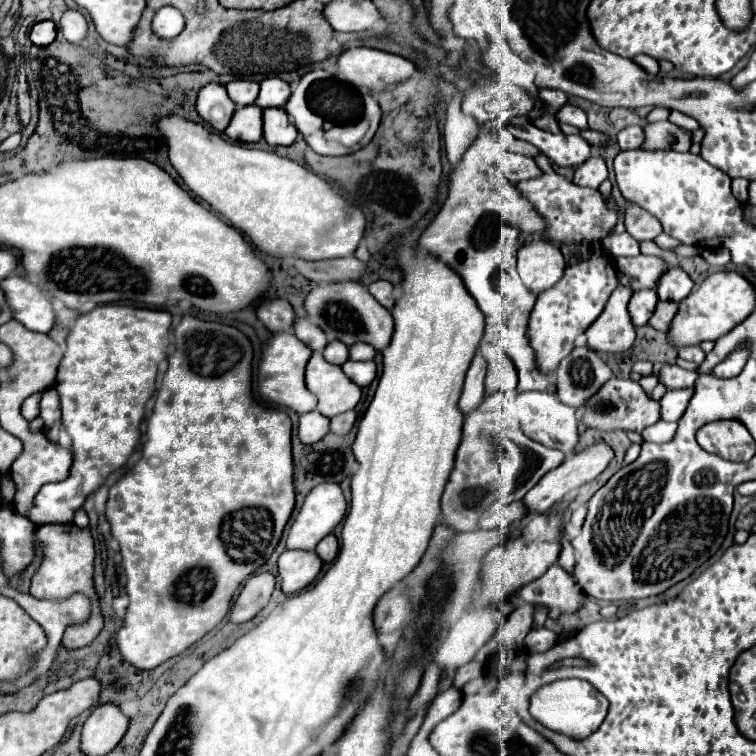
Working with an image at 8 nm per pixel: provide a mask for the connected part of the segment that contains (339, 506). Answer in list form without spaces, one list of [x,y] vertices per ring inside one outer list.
[[[319,484],[303,502],[295,522],[289,528],[287,548],[315,550],[317,542],[333,532],[345,518],[347,502],[339,484]]]

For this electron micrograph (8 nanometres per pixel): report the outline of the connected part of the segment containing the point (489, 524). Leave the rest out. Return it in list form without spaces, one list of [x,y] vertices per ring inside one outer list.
[[[497,500],[491,508],[487,508],[487,512],[483,512],[483,518],[479,518],[479,528],[481,530],[493,530],[499,526],[507,526],[507,524],[521,520],[525,514],[527,514],[527,510],[521,502],[501,504]]]

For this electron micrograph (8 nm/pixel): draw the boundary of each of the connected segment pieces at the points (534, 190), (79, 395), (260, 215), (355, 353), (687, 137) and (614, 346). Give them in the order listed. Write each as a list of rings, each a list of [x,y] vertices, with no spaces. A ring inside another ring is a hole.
[[[551,168],[546,169],[541,178],[516,183],[516,188],[523,192],[535,204],[535,208],[547,218],[547,222],[549,222],[547,234],[553,240],[571,240],[571,242],[579,242],[579,244],[581,242],[593,244],[593,242],[599,242],[603,236],[607,236],[609,230],[613,230],[613,226],[617,222],[615,210],[611,208],[611,204],[607,204],[607,200],[601,196],[599,190],[575,186],[573,182],[569,182]],[[552,179],[553,182],[554,180],[556,182],[556,188],[551,188]]]
[[[115,304],[97,306],[77,318],[67,336],[67,352],[55,380],[55,388],[61,396],[65,434],[69,432],[67,438],[69,442],[73,440],[73,466],[67,480],[39,490],[29,510],[33,524],[73,522],[85,498],[103,486],[109,474],[125,466],[139,444],[139,424],[145,416],[145,402],[155,392],[159,362],[167,356],[169,328],[171,314],[165,310]]]
[[[163,116],[157,120],[159,132],[163,132],[171,166],[179,172],[189,190],[207,202],[213,210],[223,214],[235,228],[239,228],[261,252],[279,258],[305,258],[305,260],[327,260],[351,256],[363,238],[365,216],[359,208],[345,202],[323,178],[305,170],[305,166],[265,152],[257,148],[245,148],[237,142],[227,142],[219,134],[205,130],[201,124],[191,122],[183,116]]]
[[[357,342],[349,348],[349,354],[351,354],[351,360],[361,360],[361,362],[367,362],[367,360],[373,360],[375,358],[375,348],[371,348],[369,344],[363,344],[363,342]]]
[[[667,122],[647,124],[645,128],[645,144],[641,150],[677,150],[687,152],[691,146],[691,132]]]
[[[617,286],[609,296],[601,316],[587,328],[587,342],[595,352],[627,352],[635,342],[635,326],[627,312],[631,288]]]

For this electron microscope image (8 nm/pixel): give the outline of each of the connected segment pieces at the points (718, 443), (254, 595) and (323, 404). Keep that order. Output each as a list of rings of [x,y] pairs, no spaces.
[[[719,420],[697,432],[697,444],[711,454],[733,462],[749,462],[755,454],[755,440],[737,420]]]
[[[263,572],[263,574],[255,574],[247,580],[247,584],[243,586],[243,590],[239,592],[231,612],[229,612],[229,622],[233,624],[241,624],[241,622],[247,622],[251,620],[257,612],[261,612],[267,602],[269,602],[269,596],[275,588],[275,576],[269,574],[269,572]]]
[[[315,352],[309,358],[305,368],[305,384],[319,400],[317,410],[327,418],[353,410],[361,400],[361,388],[343,374],[341,366],[323,360],[321,352]]]

